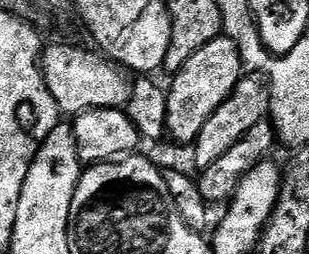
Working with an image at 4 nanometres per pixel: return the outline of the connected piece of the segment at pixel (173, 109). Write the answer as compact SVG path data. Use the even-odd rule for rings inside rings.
M222 34L209 41L209 45L201 45L189 61L177 72L174 72L171 87L167 93L167 135L179 143L194 144L195 138L205 129L205 124L217 109L233 92L245 77L245 68L241 61L241 53L237 53L237 45L228 35Z

